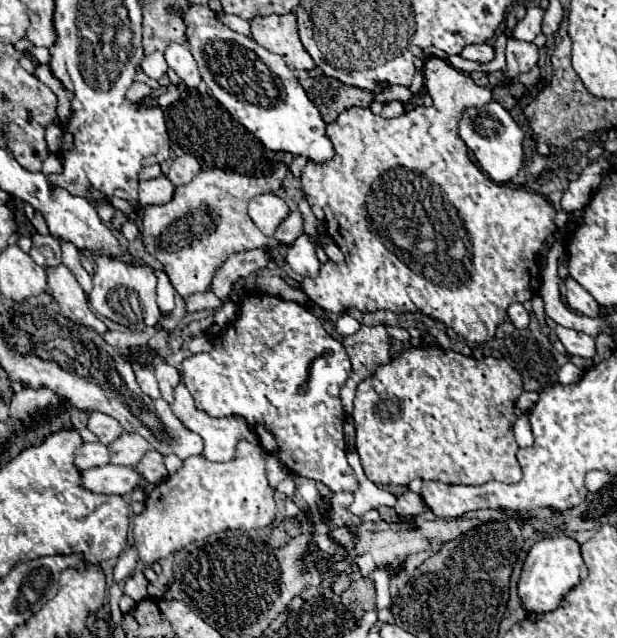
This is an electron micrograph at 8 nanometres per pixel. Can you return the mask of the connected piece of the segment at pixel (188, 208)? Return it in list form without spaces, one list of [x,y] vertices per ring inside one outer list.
[[[278,162],[266,176],[244,176],[232,170],[206,168],[188,184],[176,186],[170,202],[162,206],[146,206],[142,214],[142,242],[144,248],[164,264],[166,274],[176,292],[186,298],[194,292],[210,288],[216,268],[232,254],[266,248],[272,238],[264,236],[250,220],[246,206],[250,198],[276,192],[286,176],[286,164]]]

